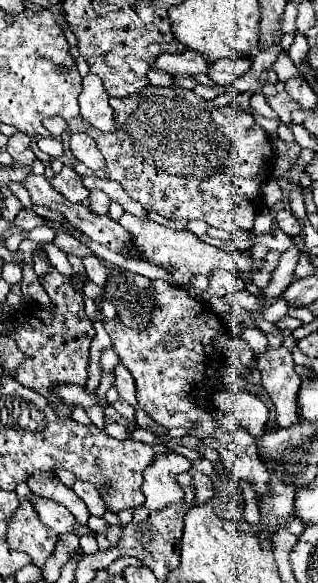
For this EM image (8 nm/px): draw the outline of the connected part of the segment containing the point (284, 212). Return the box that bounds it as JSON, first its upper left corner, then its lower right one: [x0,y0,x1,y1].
[274,209,302,237]

